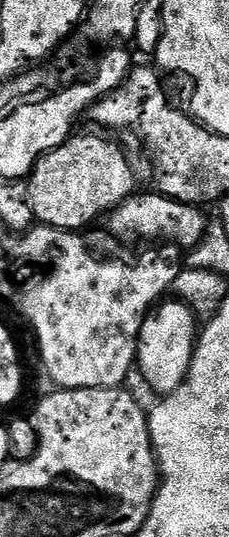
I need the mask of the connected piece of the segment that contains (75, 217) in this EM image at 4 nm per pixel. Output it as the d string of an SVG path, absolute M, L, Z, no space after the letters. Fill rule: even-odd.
M80 133L71 135L64 144L34 164L28 184L35 222L57 229L82 231L101 213L109 214L127 197L134 196L134 169L125 151L106 137Z

